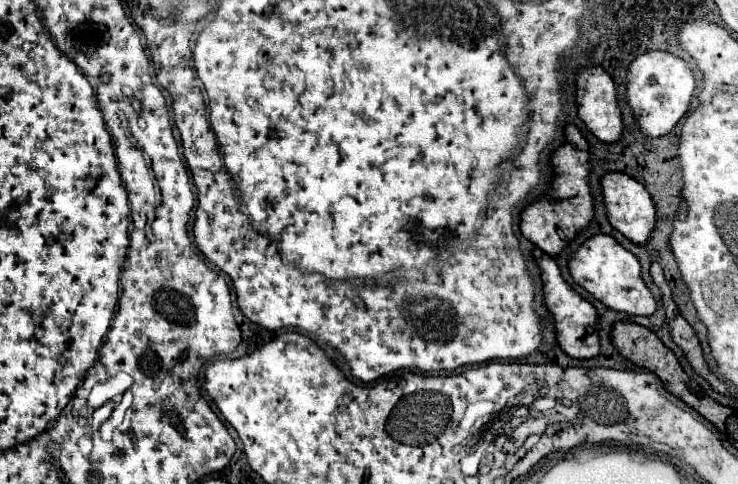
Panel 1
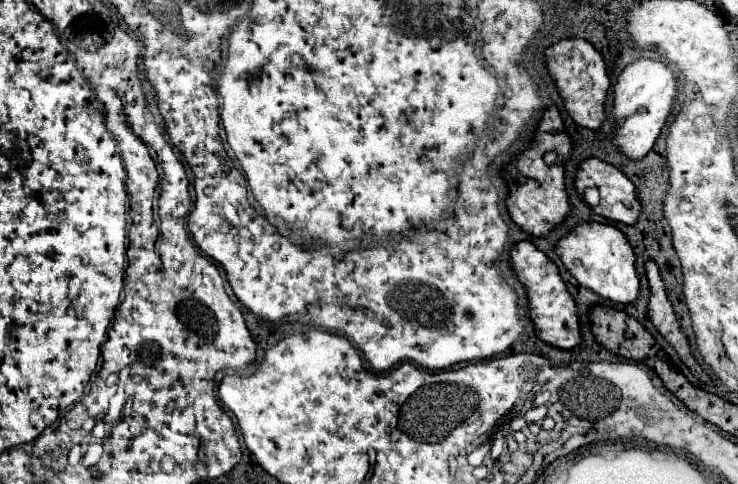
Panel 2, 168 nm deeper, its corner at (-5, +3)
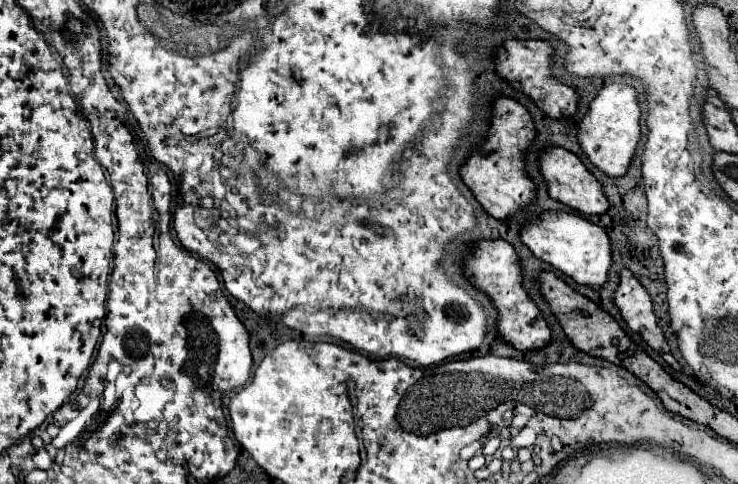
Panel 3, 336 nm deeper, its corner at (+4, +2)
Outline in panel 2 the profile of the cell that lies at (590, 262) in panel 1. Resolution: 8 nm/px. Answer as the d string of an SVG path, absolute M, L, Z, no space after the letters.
M582 222L556 242L554 252L582 286L598 292L602 298L622 304L638 298L640 282L634 268L634 250L618 228L600 222Z

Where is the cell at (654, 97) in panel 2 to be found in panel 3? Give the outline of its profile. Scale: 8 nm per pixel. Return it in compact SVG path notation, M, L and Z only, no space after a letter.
M609 83L605 85L597 97L591 101L587 115L581 121L579 143L587 153L591 163L595 163L603 173L611 177L625 175L629 163L635 155L637 143L641 139L641 111L639 111L639 95L633 85L627 83Z

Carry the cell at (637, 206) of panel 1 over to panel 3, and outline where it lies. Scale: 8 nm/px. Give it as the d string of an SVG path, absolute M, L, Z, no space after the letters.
M551 147L543 153L539 167L547 179L549 195L553 199L561 201L563 205L569 205L571 209L579 211L581 215L603 215L609 211L609 201L603 191L603 185L597 181L597 177L583 165L583 161L575 153L563 147Z

